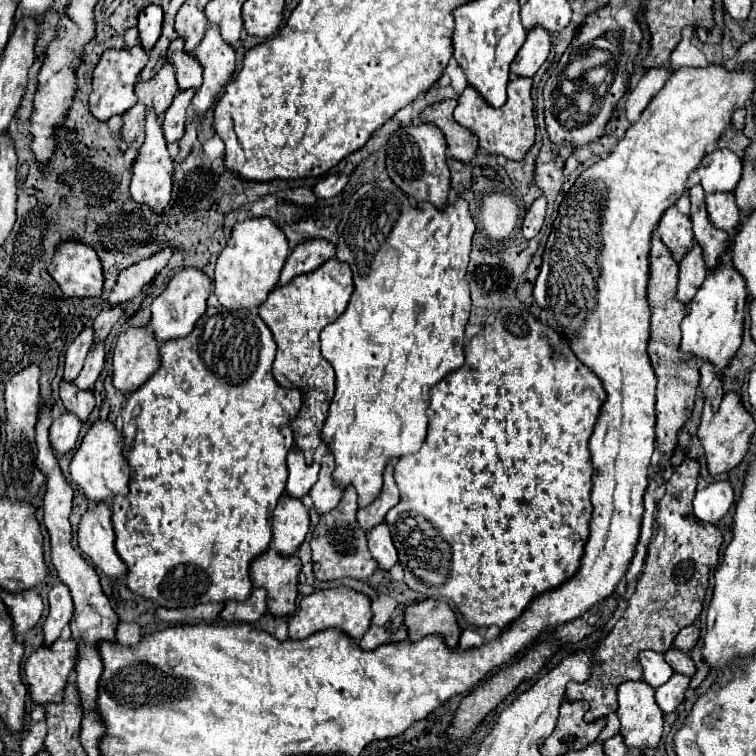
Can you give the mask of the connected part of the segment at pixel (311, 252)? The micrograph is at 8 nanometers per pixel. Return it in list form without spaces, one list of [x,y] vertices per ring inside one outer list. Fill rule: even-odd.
[[[308,239],[308,241],[302,241],[290,253],[290,257],[288,257],[288,261],[286,261],[284,269],[282,269],[278,285],[286,285],[296,275],[310,273],[310,271],[318,269],[322,263],[326,263],[332,257],[336,257],[336,245],[332,241],[328,241],[328,239]]]

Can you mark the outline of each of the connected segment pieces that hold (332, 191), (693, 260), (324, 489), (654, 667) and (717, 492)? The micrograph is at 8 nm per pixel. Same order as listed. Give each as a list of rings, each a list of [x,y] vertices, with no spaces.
[[[344,173],[328,175],[328,177],[324,177],[322,181],[316,183],[316,187],[314,187],[314,195],[322,197],[322,199],[330,199],[330,197],[338,195],[338,193],[346,187],[346,183],[348,183],[348,175],[344,175]]]
[[[694,243],[692,251],[680,261],[680,277],[678,277],[678,289],[676,289],[676,299],[684,305],[688,305],[698,287],[704,283],[708,275],[708,269],[702,261],[702,249],[698,243]]]
[[[326,453],[324,459],[322,459],[322,469],[320,469],[318,481],[308,493],[308,497],[312,499],[318,515],[330,513],[340,503],[340,497],[342,497],[342,491],[336,489],[336,485],[334,485],[332,471],[334,471],[334,459]]]
[[[642,651],[638,659],[640,659],[642,667],[644,667],[642,681],[646,681],[654,689],[664,685],[672,677],[672,673],[674,673],[672,667],[664,661],[664,655],[660,655],[656,651]]]
[[[714,481],[696,491],[694,515],[702,523],[718,523],[734,503],[734,491],[726,481]]]

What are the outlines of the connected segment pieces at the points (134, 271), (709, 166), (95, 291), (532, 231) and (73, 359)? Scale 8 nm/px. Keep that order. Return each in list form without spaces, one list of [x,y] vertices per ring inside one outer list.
[[[168,247],[166,251],[158,251],[156,255],[120,271],[116,285],[108,293],[108,299],[106,299],[108,305],[116,307],[116,305],[122,305],[122,303],[134,299],[136,295],[140,295],[144,291],[144,287],[166,267],[166,263],[172,255],[174,255],[174,249]]]
[[[716,149],[702,157],[698,171],[704,193],[732,193],[742,177],[742,161],[730,149]]]
[[[80,241],[58,245],[48,273],[66,297],[100,297],[102,293],[102,263],[90,245]]]
[[[540,195],[524,215],[522,233],[526,239],[532,239],[538,235],[538,231],[542,229],[542,223],[544,223],[544,215],[546,215],[546,197]]]
[[[84,329],[74,343],[66,351],[66,365],[64,365],[64,381],[74,381],[82,371],[82,363],[86,359],[88,349],[92,347],[92,329]]]

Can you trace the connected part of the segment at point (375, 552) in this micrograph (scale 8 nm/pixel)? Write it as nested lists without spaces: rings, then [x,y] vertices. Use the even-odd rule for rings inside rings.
[[[378,525],[374,533],[368,533],[368,547],[380,569],[390,571],[390,567],[398,561],[396,547],[392,545],[392,537],[386,525]]]

